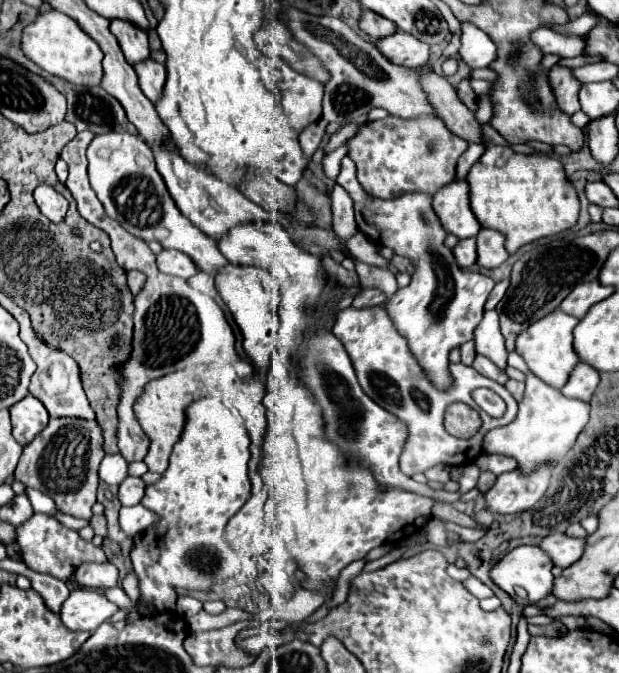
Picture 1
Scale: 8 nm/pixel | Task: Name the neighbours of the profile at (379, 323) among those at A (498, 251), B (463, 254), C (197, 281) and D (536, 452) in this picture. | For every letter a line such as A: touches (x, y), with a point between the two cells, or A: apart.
A: apart
B: apart
C: apart
D: touches (499, 426)

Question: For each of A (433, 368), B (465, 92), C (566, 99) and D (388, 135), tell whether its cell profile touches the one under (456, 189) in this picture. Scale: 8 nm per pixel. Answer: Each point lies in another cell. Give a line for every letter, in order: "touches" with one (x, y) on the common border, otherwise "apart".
A: touches (437, 216)
B: apart
C: apart
D: touches (443, 186)

